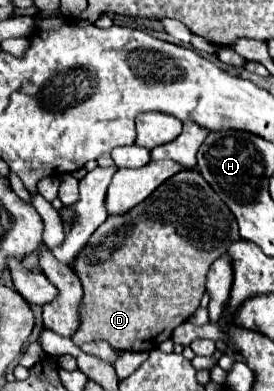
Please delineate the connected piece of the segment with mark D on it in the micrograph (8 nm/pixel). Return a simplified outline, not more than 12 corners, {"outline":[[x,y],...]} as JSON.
{"outline":[[193,169],[73,261],[75,345],[151,351],[241,235]]}

